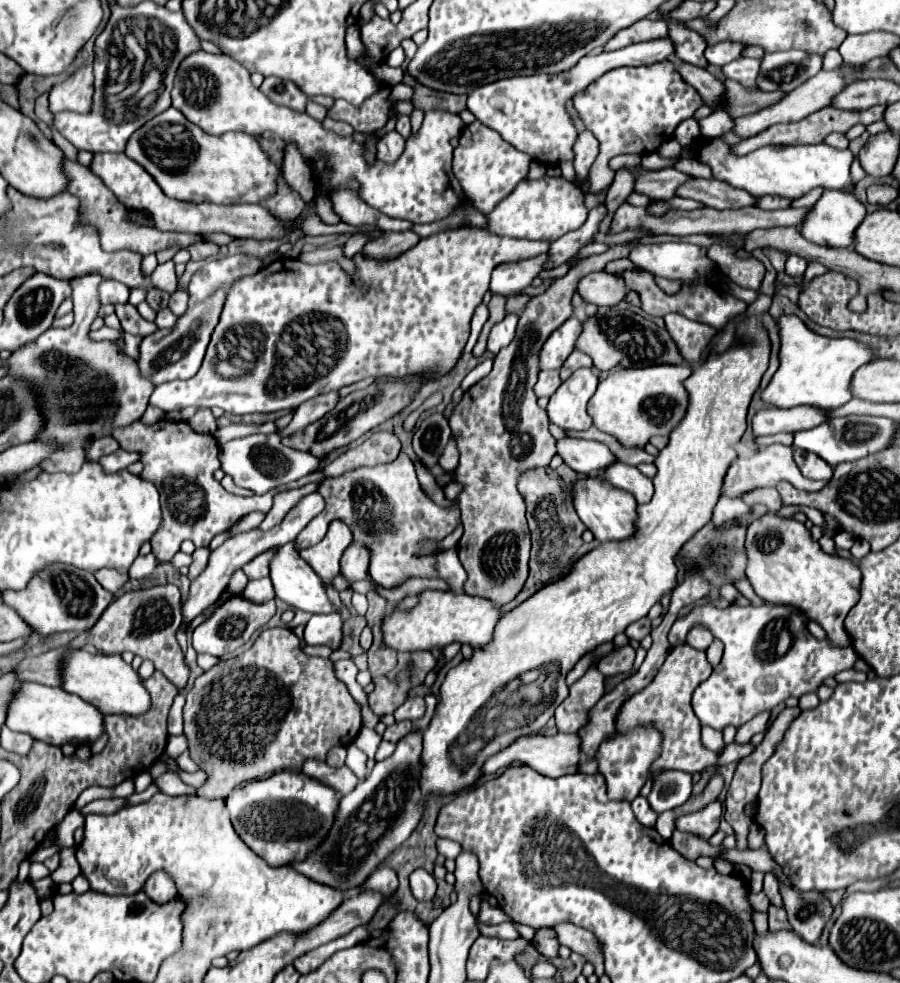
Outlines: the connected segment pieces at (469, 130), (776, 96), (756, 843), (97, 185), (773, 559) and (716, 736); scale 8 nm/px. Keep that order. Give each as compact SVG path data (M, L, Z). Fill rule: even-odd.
M474 121L472 125L462 129L460 145L454 149L454 165L452 171L456 179L460 181L464 195L474 203L476 209L480 209L484 215L488 215L504 197L512 193L512 189L526 179L530 157L522 151L516 151L514 147L508 147L508 143L490 127L482 125L480 121Z
M726 81L728 87L728 101L724 111L732 117L750 115L752 111L760 111L772 103L778 103L786 93L784 91L760 91L758 87L744 87L738 81Z
M752 823L752 827L750 827L748 843L750 843L750 849L760 849L764 845L764 831L756 823Z
M64 161L64 175L68 175L68 193L78 195L80 199L80 223L92 223L100 227L100 243L104 251L134 251L140 255L158 253L166 247L178 245L178 249L186 249L194 243L204 243L204 235L188 235L188 233L176 233L176 231L158 231L156 227L148 225L136 225L128 219L128 209L104 187L104 183L84 165L74 161Z
M764 515L748 525L746 555L746 577L758 597L766 603L790 605L804 611L810 621L816 621L826 631L832 647L850 647L844 619L860 599L862 583L860 569L852 559L824 553L804 523L778 515Z
M702 727L702 743L704 747L712 749L712 751L720 751L720 747L724 747L724 741L722 741L722 733L712 729L712 727Z

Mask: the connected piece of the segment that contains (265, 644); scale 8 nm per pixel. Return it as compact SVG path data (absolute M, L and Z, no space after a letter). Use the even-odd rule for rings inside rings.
M288 627L264 629L254 645L242 655L220 661L202 673L186 693L184 735L194 763L208 775L206 783L196 791L200 797L228 797L230 791L252 779L268 777L276 771L300 771L308 757L320 761L336 747L348 747L362 727L362 705L348 693L346 685L336 679L330 659L308 657L302 653L300 639Z

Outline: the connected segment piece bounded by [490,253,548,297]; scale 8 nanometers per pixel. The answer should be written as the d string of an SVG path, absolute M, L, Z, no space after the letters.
M542 253L532 259L524 259L518 263L502 263L492 271L490 291L500 293L504 297L526 289L542 271L548 261L548 253Z

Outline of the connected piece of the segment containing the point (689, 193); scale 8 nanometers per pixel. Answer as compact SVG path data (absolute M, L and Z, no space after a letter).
M696 177L688 179L688 183L684 183L684 187L680 187L676 195L684 199L694 199L712 209L740 209L754 205L756 201L756 197L752 197L750 193L734 189L728 183L716 179L696 179Z

